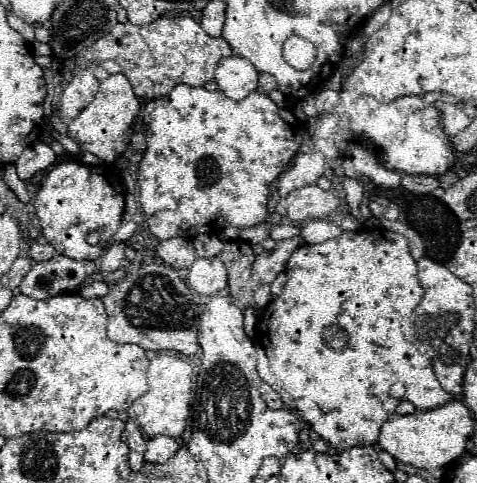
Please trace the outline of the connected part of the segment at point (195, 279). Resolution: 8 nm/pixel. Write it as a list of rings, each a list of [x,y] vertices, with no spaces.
[[[197,257],[187,273],[189,285],[201,295],[213,295],[227,287],[227,271],[219,259]]]

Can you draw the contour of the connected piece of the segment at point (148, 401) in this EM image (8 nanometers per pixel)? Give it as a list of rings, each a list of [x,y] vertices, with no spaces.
[[[159,353],[149,361],[149,369],[147,369],[149,391],[141,399],[137,399],[127,411],[129,417],[139,423],[145,439],[151,439],[157,435],[169,435],[177,439],[183,435],[185,423],[189,419],[191,377],[193,377],[191,365],[185,359],[175,357],[171,353]]]

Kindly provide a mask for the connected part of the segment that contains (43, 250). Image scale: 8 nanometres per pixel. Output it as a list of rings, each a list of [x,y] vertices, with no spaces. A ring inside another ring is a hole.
[[[33,243],[31,251],[29,251],[33,261],[49,261],[53,257],[53,253],[55,253],[55,249],[51,245],[39,245],[39,243]]]

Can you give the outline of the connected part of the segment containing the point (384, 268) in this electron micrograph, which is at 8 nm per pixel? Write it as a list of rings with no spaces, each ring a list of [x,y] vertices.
[[[349,231],[349,233],[343,233],[337,239],[329,239],[325,243],[319,243],[319,245],[301,245],[293,253],[293,257],[289,259],[289,263],[287,263],[287,277],[289,277],[289,281],[287,281],[285,289],[261,313],[261,319],[267,325],[267,337],[269,337],[269,347],[267,347],[269,369],[273,373],[275,385],[281,385],[281,389],[285,389],[293,397],[295,409],[301,415],[301,419],[307,421],[307,423],[311,423],[313,429],[327,443],[331,443],[335,449],[349,449],[349,447],[355,447],[355,445],[371,445],[371,443],[377,441],[377,435],[379,435],[381,425],[395,413],[395,407],[399,403],[399,399],[389,397],[389,387],[393,383],[403,383],[405,385],[405,389],[407,389],[405,399],[411,401],[417,409],[431,409],[431,407],[443,405],[443,403],[447,403],[451,399],[451,395],[445,393],[441,389],[439,381],[435,379],[433,369],[431,369],[431,361],[425,355],[417,353],[415,347],[401,333],[403,319],[421,303],[423,291],[425,291],[423,285],[421,285],[421,281],[417,279],[417,263],[413,261],[413,257],[409,253],[407,239],[403,235],[395,233],[395,237],[387,239],[385,235],[379,235],[377,237],[377,235],[371,235],[369,231]]]

